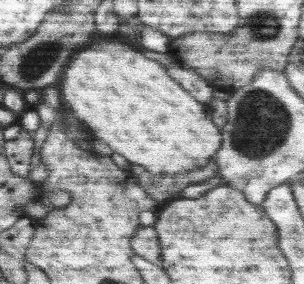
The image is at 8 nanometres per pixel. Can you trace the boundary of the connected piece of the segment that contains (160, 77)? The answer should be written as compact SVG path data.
M113 36L74 52L61 80L63 102L84 122L92 136L102 139L113 152L122 154L131 164L144 166L152 174L186 172L204 166L210 157L214 158L222 142L221 129L211 119L210 104L198 102L172 80L164 66L146 58L141 51Z

